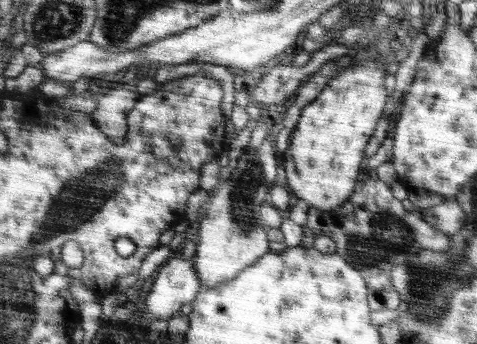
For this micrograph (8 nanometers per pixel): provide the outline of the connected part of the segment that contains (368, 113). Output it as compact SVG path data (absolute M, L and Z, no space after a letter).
M374 52L360 53L357 62L342 68L320 92L317 100L308 104L292 130L290 146L284 153L287 185L294 200L302 199L309 207L330 210L342 205L359 186L357 176L372 133L376 131L389 100L385 84L388 77L386 59Z

